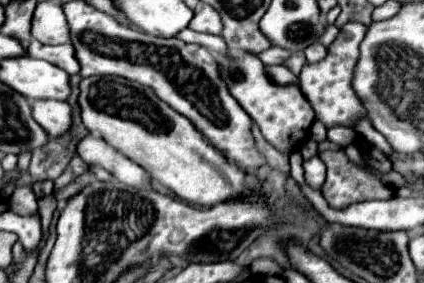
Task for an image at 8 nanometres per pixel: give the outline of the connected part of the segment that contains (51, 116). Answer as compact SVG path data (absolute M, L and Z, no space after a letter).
M33 100L29 102L33 120L49 134L49 136L61 136L65 130L69 130L71 124L71 108L67 102L59 100Z

